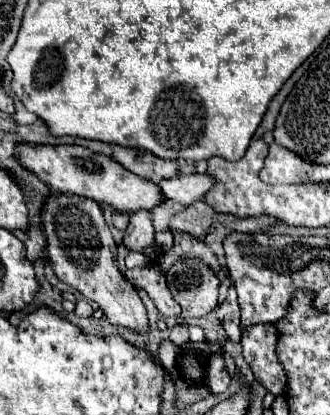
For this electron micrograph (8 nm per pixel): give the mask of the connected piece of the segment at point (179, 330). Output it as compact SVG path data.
M178 324L172 332L170 332L170 340L176 346L182 346L184 342L188 342L188 326L186 324Z

